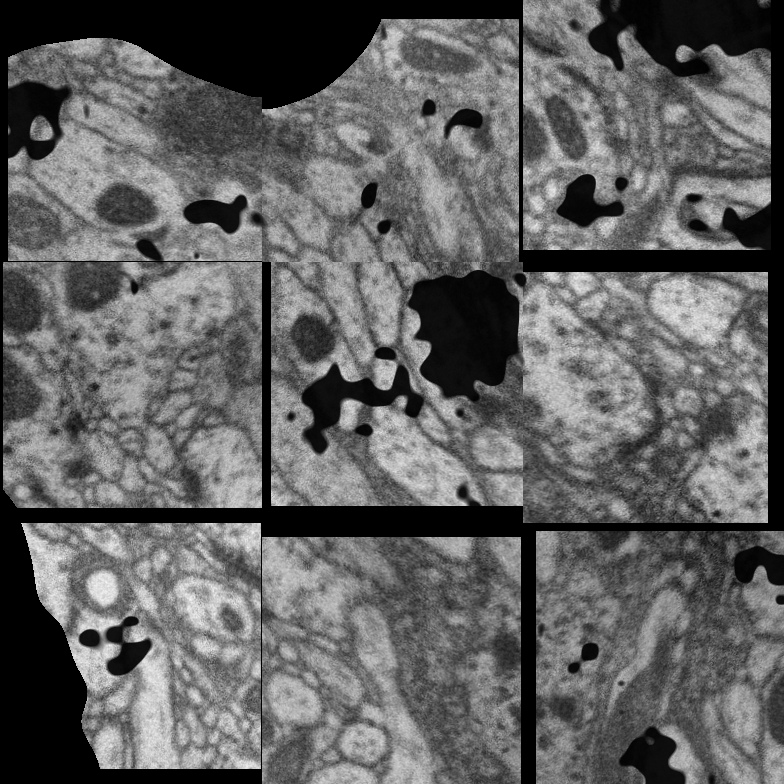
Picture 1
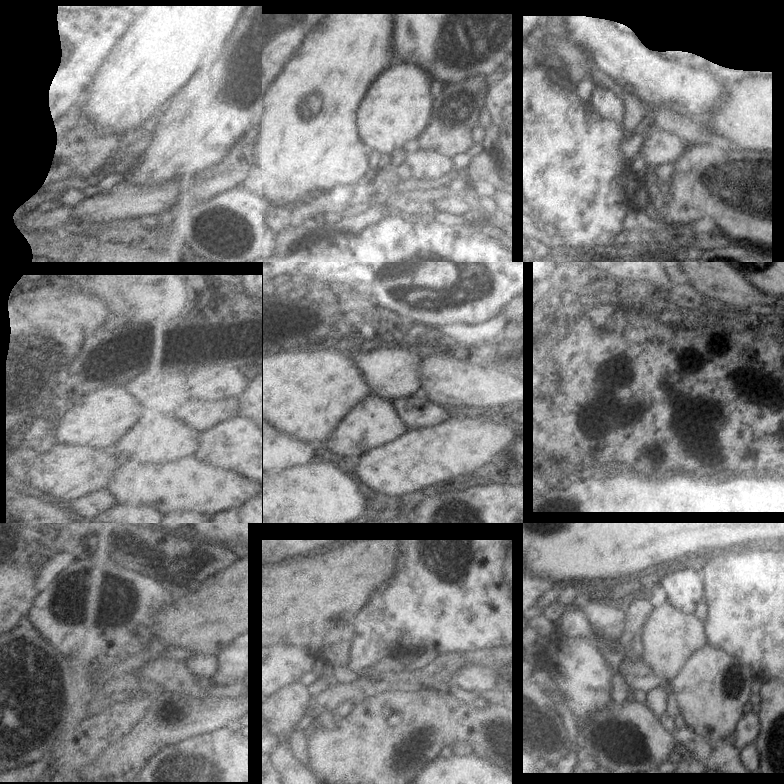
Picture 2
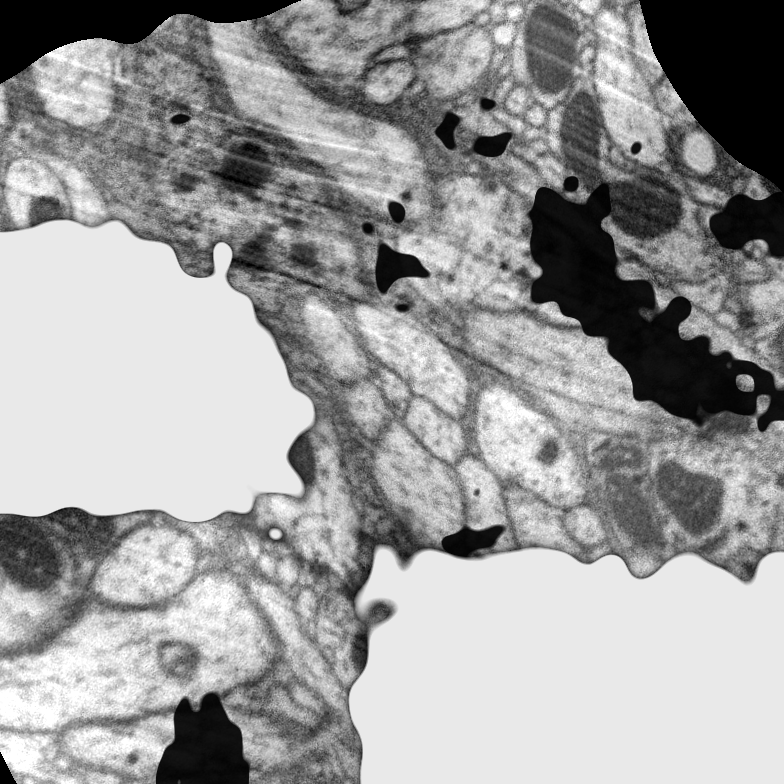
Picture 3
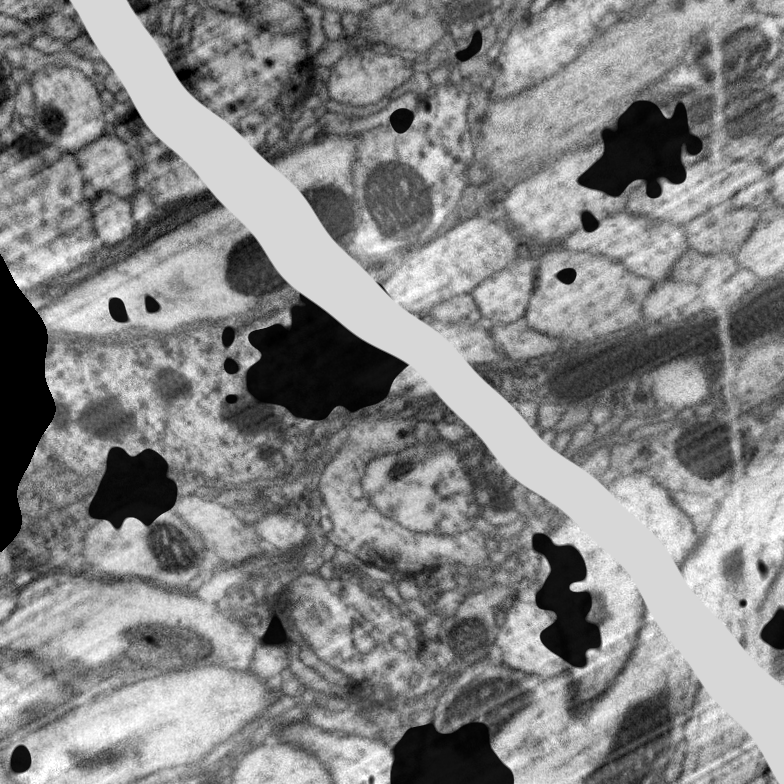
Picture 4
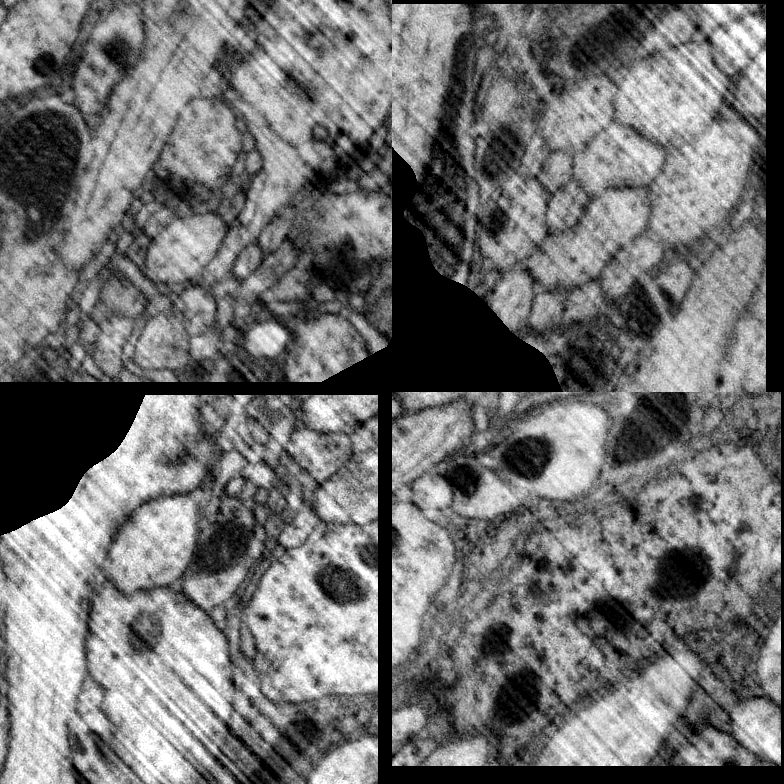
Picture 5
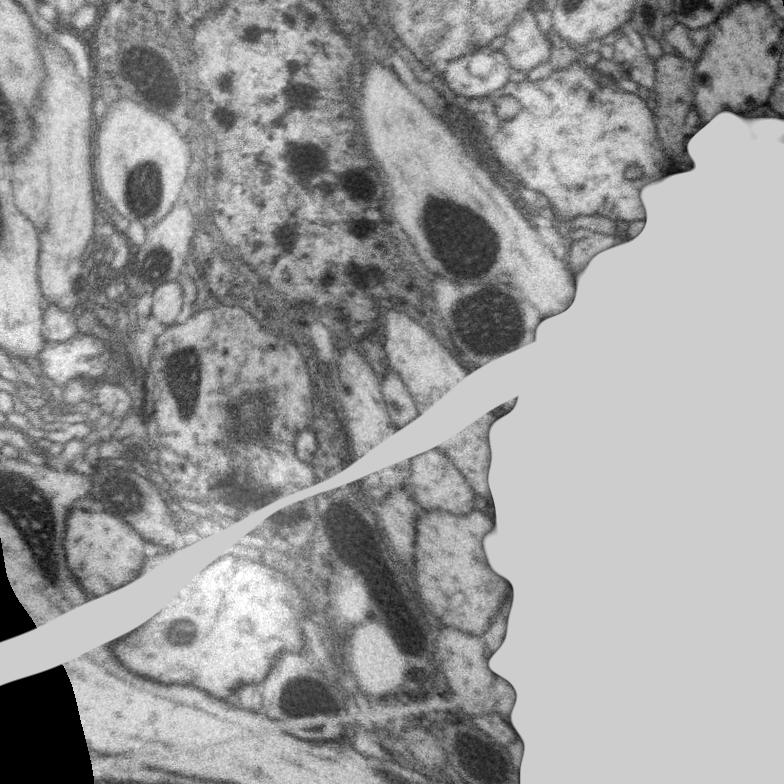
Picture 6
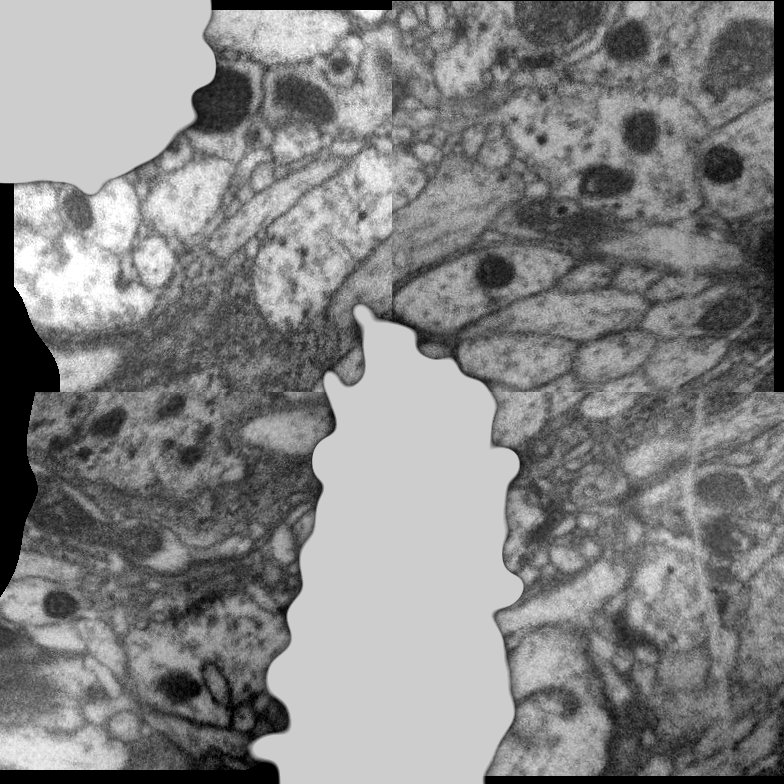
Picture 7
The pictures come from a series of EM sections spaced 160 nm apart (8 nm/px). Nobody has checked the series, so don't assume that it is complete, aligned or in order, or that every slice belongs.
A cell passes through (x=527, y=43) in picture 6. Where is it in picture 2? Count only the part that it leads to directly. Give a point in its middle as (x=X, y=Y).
(x=670, y=635)

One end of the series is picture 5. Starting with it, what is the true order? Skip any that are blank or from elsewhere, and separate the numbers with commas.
5, 6, 4, 2, 3, 7, 1

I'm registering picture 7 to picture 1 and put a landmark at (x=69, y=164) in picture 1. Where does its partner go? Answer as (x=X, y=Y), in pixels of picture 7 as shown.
(x=767, y=143)

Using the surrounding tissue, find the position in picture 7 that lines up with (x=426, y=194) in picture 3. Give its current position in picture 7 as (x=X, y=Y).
(x=262, y=286)

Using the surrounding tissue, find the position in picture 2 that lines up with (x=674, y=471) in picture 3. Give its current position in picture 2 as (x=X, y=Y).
(x=163, y=606)

